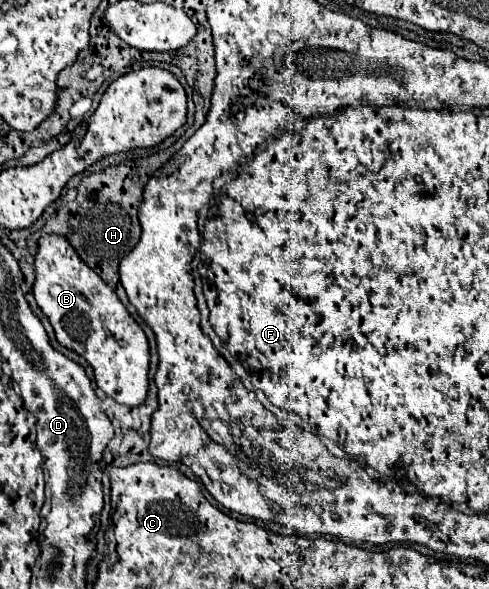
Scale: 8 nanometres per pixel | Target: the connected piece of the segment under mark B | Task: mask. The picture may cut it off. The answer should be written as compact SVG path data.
M44 234L38 240L38 248L34 254L34 274L36 274L36 280L32 284L32 294L40 310L48 316L56 332L56 340L64 348L80 354L92 366L96 384L106 396L126 406L142 404L148 394L148 364L150 364L148 340L144 330L138 326L138 322L118 300L116 292L88 264L80 260L72 244L60 234Z

